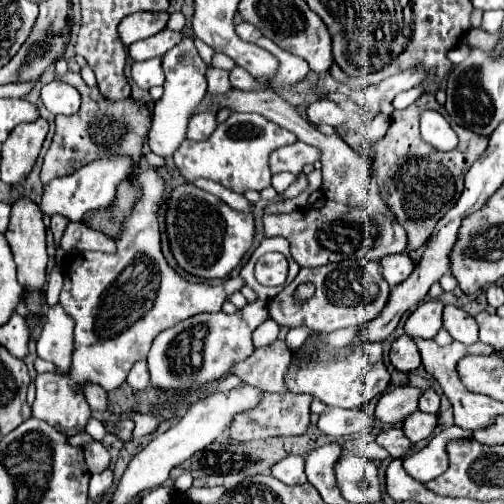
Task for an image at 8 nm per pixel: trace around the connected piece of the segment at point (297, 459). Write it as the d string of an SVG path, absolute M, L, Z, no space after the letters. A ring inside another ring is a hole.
M286 456L272 468L272 476L278 478L284 484L304 484L306 474L304 474L304 458L302 456Z

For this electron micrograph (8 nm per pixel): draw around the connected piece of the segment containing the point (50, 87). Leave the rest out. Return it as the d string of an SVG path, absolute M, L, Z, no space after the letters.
M58 80L42 86L40 98L42 98L44 106L48 108L48 112L52 112L52 114L76 114L80 108L78 90L70 84L58 82Z

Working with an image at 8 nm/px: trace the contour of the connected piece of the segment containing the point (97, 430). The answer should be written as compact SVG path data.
M90 418L90 422L86 424L86 432L88 432L88 434L92 436L92 440L96 440L96 442L102 442L102 438L104 438L104 434L106 434L102 422L98 422L96 418Z

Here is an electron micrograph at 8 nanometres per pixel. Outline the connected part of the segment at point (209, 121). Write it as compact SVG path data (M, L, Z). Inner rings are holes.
M198 114L198 116L192 116L186 138L188 140L194 140L194 142L206 140L214 132L214 128L216 128L216 116L214 114Z

